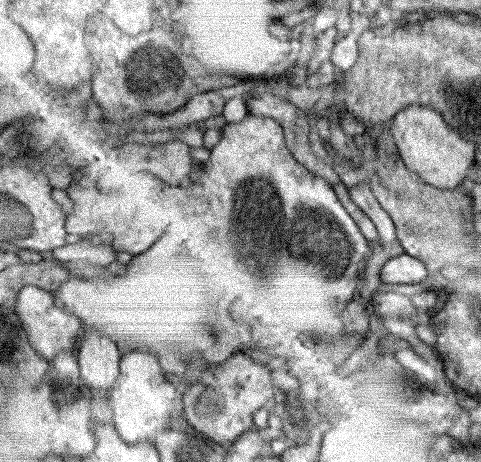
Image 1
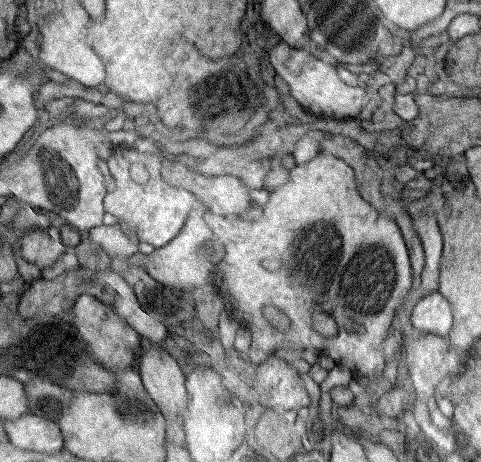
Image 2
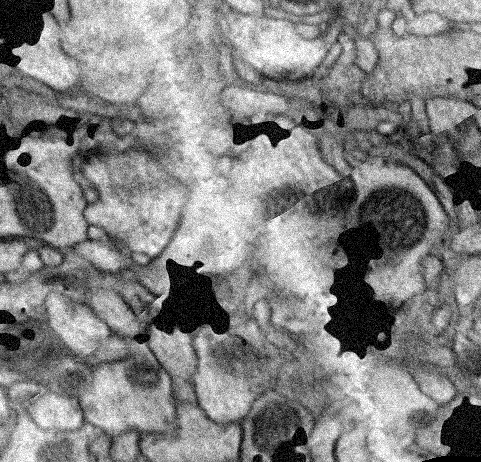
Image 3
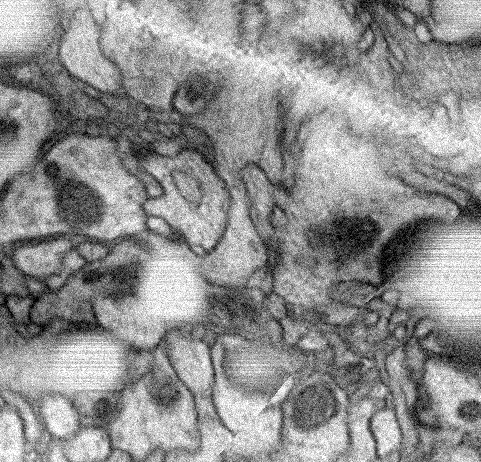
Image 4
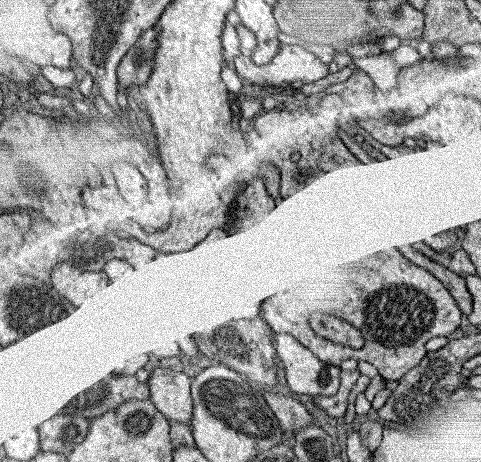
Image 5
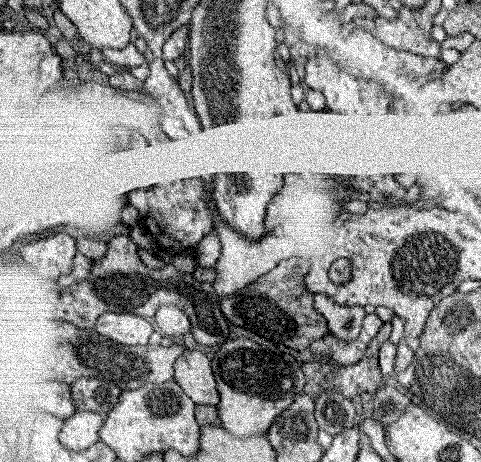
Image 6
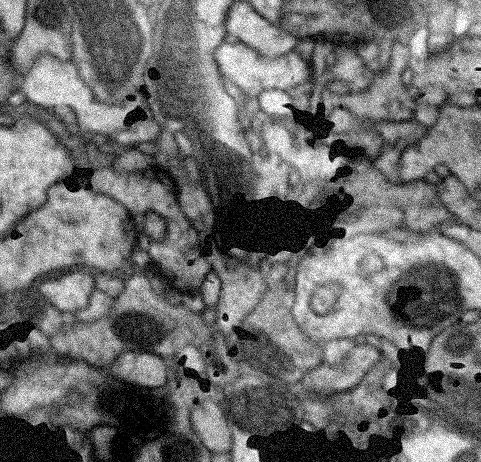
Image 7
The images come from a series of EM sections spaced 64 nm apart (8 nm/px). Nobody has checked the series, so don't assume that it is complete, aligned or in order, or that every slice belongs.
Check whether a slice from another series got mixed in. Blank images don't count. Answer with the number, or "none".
none

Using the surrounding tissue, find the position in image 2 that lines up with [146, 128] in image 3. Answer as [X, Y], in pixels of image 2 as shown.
[164, 134]

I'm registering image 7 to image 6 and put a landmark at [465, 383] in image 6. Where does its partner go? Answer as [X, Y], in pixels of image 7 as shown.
[475, 395]

